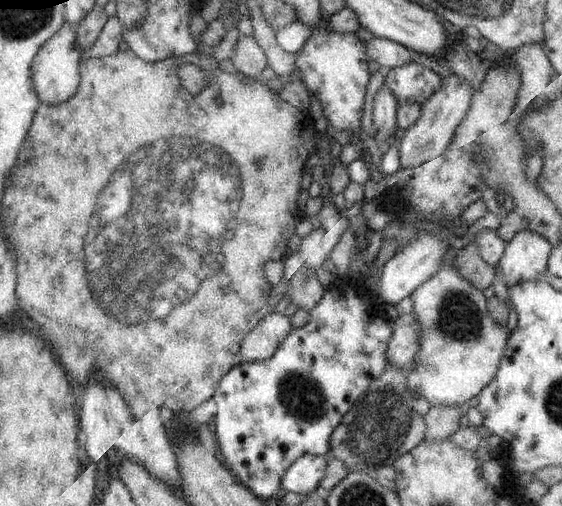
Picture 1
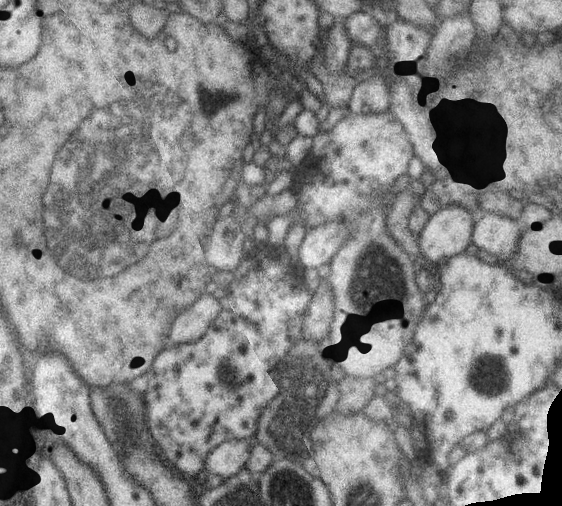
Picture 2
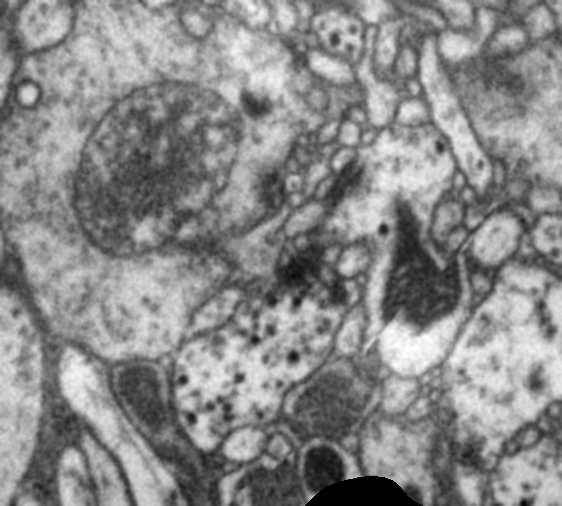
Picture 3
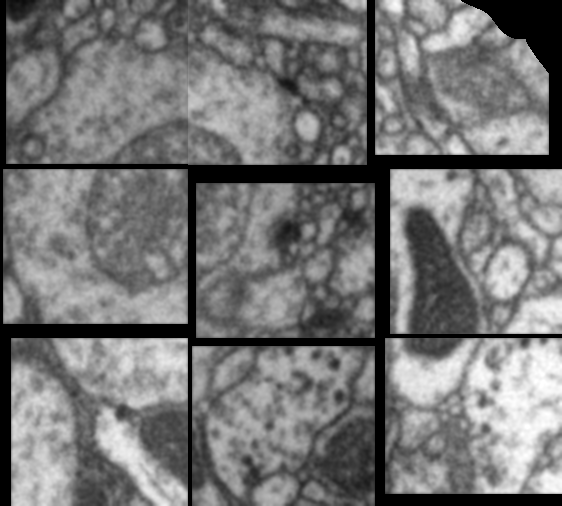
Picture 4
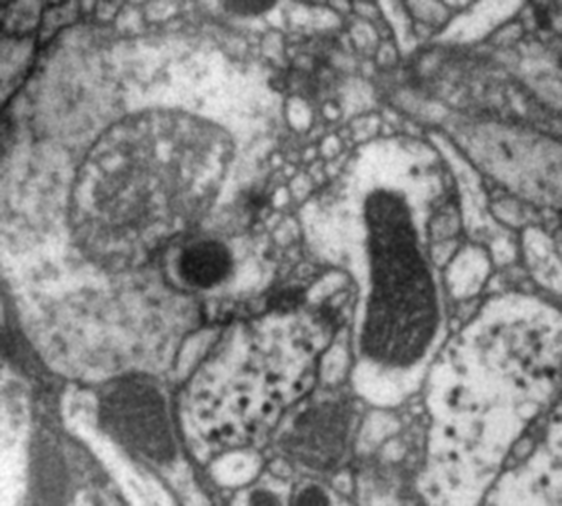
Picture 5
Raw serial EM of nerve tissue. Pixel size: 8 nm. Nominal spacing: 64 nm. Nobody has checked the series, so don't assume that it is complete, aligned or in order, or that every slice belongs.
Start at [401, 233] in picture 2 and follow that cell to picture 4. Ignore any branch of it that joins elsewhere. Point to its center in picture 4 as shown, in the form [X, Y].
[478, 230]

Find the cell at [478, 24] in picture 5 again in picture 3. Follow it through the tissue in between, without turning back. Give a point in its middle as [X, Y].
[456, 46]

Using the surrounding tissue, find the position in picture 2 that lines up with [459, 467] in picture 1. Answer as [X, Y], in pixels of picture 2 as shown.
[375, 435]

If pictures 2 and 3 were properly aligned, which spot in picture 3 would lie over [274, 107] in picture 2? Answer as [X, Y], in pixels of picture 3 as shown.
[319, 115]

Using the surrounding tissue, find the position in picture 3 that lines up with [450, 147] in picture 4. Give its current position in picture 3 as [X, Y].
[462, 142]

